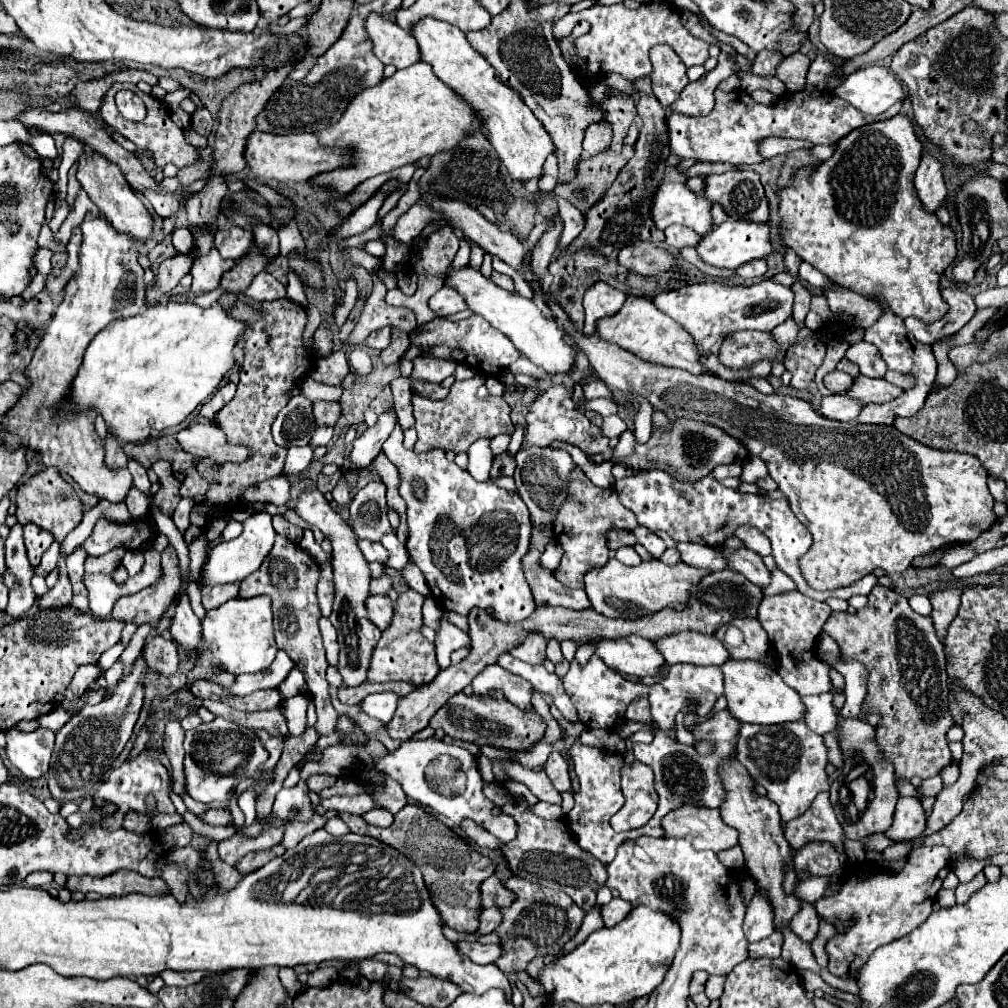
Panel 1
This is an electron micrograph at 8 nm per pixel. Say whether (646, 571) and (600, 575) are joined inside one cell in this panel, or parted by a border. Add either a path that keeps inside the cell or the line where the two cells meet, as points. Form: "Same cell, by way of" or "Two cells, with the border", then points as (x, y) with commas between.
Same cell, by way of (621, 581)

